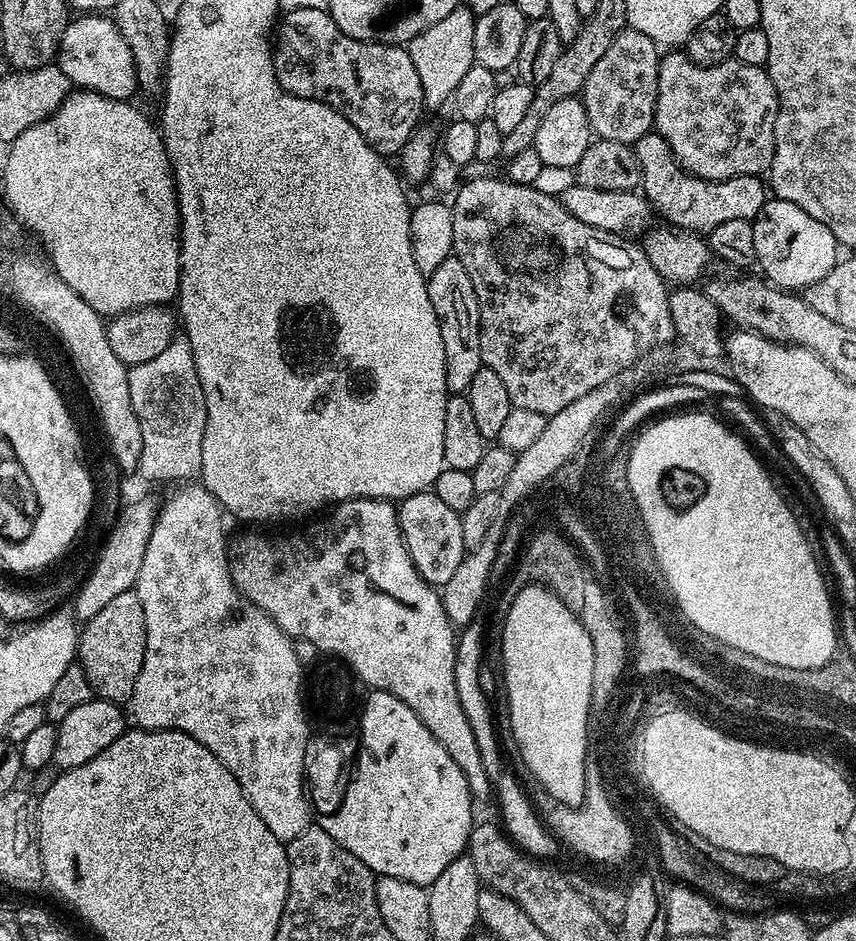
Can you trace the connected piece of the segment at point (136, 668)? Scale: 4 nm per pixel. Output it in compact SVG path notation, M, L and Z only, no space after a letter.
M135 591L119 594L108 606L99 610L78 632L78 663L84 667L92 691L101 700L112 700L124 706L136 689L146 650L146 626L142 602Z

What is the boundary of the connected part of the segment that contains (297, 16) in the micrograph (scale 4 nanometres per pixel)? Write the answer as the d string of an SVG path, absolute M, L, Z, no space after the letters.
M289 8L279 17L274 32L272 65L278 82L287 92L298 98L321 100L342 113L360 131L362 138L366 138L366 142L385 158L401 152L404 143L421 123L420 115L426 112L422 81L414 62L410 62L407 47L350 38L338 30L332 15L323 8Z

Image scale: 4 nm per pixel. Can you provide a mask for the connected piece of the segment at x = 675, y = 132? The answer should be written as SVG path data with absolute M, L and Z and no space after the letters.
M668 50L660 57L654 128L670 146L676 163L689 176L699 176L701 180L725 180L731 176L767 173L774 158L774 126L779 112L776 87L764 68L746 66L735 58L716 65L698 65L684 50Z

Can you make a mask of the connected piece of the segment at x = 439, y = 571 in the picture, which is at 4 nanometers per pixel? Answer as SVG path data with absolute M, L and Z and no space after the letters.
M434 490L410 494L399 501L400 529L406 542L406 550L422 578L433 586L443 586L450 582L454 570L458 570L466 555L466 545L462 538L461 513L450 510Z

